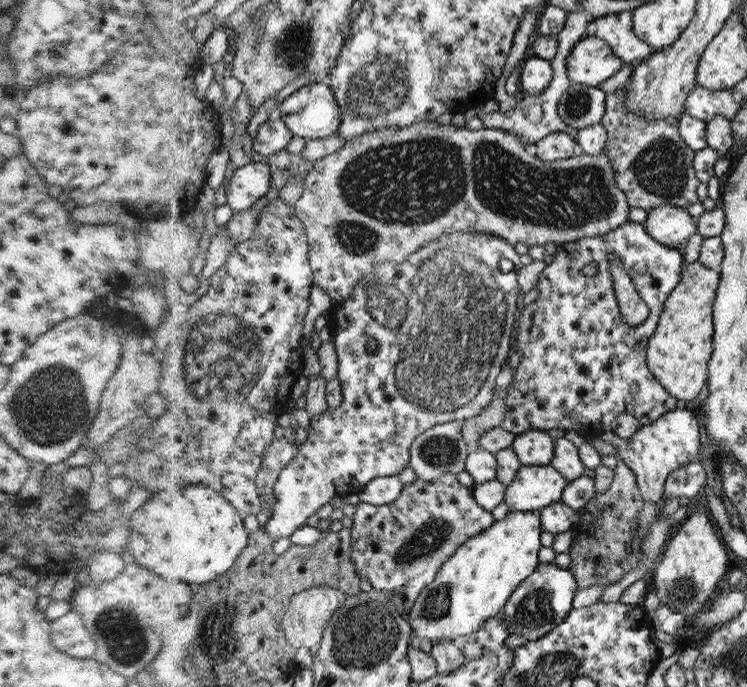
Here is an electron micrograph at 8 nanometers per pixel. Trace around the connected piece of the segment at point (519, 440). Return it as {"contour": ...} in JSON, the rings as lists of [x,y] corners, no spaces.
{"contour":[[[528,431],[515,435],[511,447],[523,465],[550,465],[555,454],[555,439],[547,431]]]}

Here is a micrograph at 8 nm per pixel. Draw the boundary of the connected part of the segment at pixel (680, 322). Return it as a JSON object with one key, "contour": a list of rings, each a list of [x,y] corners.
{"contour":[[[700,261],[684,262],[684,272],[680,273],[680,282],[676,292],[668,295],[668,308],[660,316],[660,328],[656,327],[656,336],[652,335],[652,344],[647,346],[647,367],[656,372],[656,380],[675,396],[692,405],[694,398],[706,386],[706,378],[712,356],[712,302],[716,286],[720,282],[718,272],[706,268]]]}

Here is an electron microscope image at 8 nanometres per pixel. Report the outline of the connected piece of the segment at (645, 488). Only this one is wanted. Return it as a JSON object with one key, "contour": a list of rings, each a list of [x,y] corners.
{"contour":[[[676,408],[660,416],[652,424],[642,425],[630,438],[623,439],[610,432],[603,437],[615,446],[618,460],[635,472],[637,484],[644,498],[658,503],[663,502],[665,497],[667,476],[698,456],[700,426],[692,411]]]}

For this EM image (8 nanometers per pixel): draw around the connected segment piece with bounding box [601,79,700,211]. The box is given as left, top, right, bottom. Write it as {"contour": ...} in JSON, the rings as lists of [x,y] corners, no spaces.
{"contour":[[[630,79],[622,88],[608,93],[607,114],[601,122],[607,132],[604,149],[612,171],[616,173],[616,185],[627,196],[628,204],[646,211],[660,205],[686,208],[696,204],[699,202],[696,187],[700,184],[694,166],[696,150],[686,145],[680,137],[679,119],[647,121],[638,114],[624,112],[629,88]]]}

